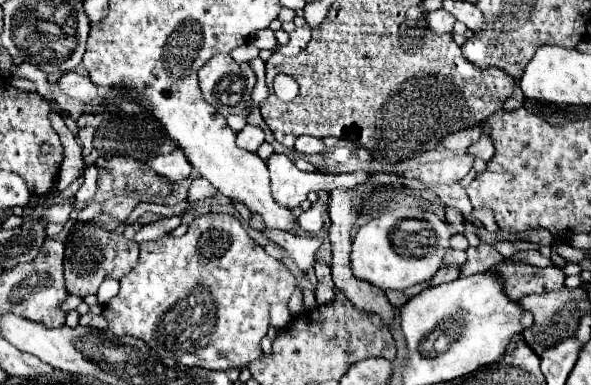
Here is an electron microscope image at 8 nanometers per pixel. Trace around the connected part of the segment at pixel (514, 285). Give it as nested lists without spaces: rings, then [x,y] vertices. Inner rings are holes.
[[[500,263],[494,267],[502,275],[504,291],[510,299],[522,299],[532,293],[546,293],[564,287],[566,275],[556,267],[532,267],[526,263]]]

